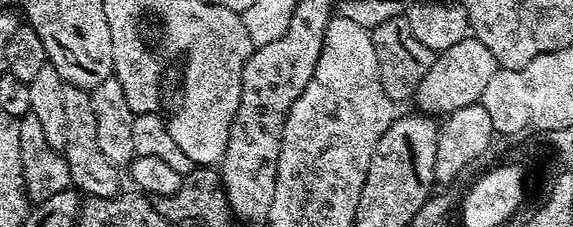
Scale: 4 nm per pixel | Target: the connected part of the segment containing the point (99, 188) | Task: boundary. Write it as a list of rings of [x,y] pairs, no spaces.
[[[66,92],[62,96],[62,108],[66,108],[64,117],[64,162],[68,165],[68,174],[72,177],[71,185],[81,195],[94,198],[93,200],[112,200],[120,190],[121,171],[106,156],[102,156],[102,148],[98,148],[98,130],[94,120],[92,96],[88,92]]]

